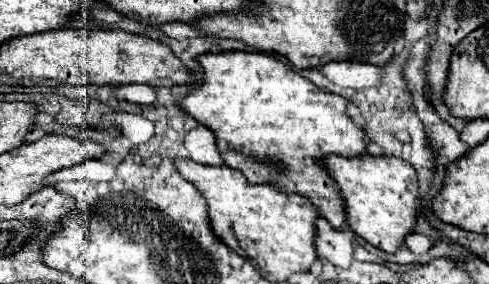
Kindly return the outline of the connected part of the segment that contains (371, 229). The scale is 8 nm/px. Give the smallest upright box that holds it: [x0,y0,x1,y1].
[324,156,418,254]

